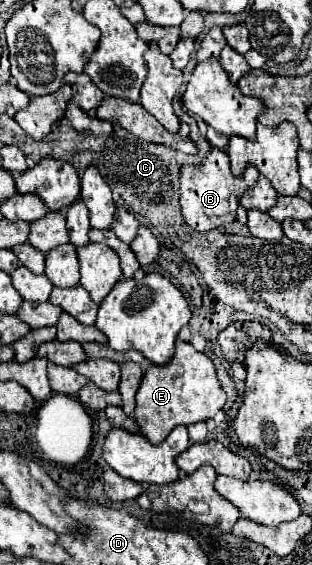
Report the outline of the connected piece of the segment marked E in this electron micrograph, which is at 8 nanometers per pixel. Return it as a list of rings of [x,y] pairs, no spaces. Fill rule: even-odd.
[[[176,341],[176,353],[168,365],[150,365],[144,373],[142,385],[136,393],[136,411],[134,419],[140,427],[140,433],[150,443],[160,443],[176,425],[192,425],[198,421],[212,419],[226,403],[226,393],[222,391],[214,363],[198,353],[190,343]]]

